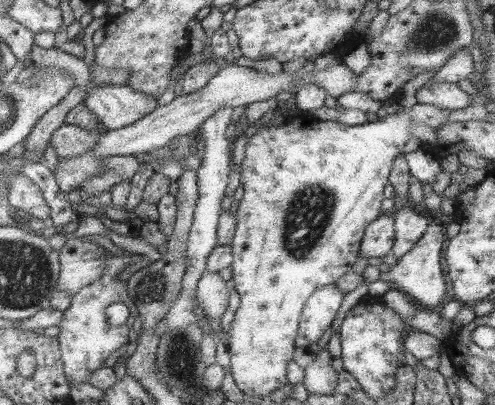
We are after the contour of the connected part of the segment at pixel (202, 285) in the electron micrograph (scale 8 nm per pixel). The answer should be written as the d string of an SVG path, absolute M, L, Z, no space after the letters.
M209 270L199 278L197 284L197 298L199 298L199 306L201 310L209 316L209 318L217 318L221 320L221 314L227 308L227 296L229 296L229 288L225 286L223 278L219 276L219 272Z

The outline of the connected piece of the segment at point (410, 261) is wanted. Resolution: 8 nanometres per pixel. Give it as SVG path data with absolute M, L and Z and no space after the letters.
M429 224L423 236L415 242L415 246L401 258L397 258L397 264L391 266L387 272L379 274L379 280L387 282L393 290L399 290L407 294L413 302L419 302L427 310L439 308L439 304L445 302L447 290L445 290L445 278L441 270L441 246L443 246L443 226Z

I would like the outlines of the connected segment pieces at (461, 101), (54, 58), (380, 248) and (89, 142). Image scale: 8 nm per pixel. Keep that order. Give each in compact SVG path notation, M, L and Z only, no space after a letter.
M435 82L431 86L417 90L415 96L417 96L419 104L431 104L431 106L443 108L447 112L461 112L461 110L473 106L473 96L465 94L457 84Z
M33 46L31 48L31 60L37 64L35 70L47 68L47 66L59 66L59 68L69 70L75 86L87 86L91 82L91 68L87 64L83 64L81 58L69 56L61 50L57 50L55 46L49 50L45 50L41 46Z
M391 214L379 216L379 220L375 220L369 228L367 228L367 236L363 236L363 244L361 248L361 256L367 260L371 256L385 256L391 254L395 244L395 218Z
M65 122L53 130L49 146L53 146L55 154L59 158L67 158L67 156L79 156L85 154L87 150L91 150L95 146L95 134L89 134L77 126L67 126Z

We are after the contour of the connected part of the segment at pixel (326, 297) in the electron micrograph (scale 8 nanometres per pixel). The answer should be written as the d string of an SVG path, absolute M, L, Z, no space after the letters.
M335 284L323 286L311 294L301 312L299 334L295 336L295 348L315 348L317 340L333 324L333 318L345 294L347 292L339 290Z

